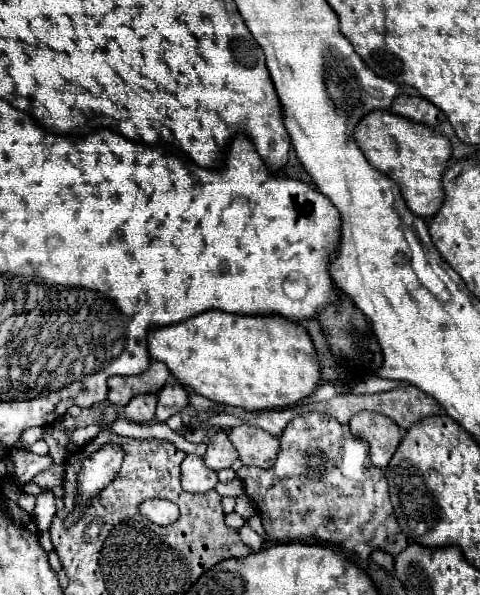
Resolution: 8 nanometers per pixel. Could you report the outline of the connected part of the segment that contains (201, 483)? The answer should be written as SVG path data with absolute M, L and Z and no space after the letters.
M186 455L182 461L182 487L190 493L206 493L214 489L218 483L218 477L214 471L210 471L202 457Z

